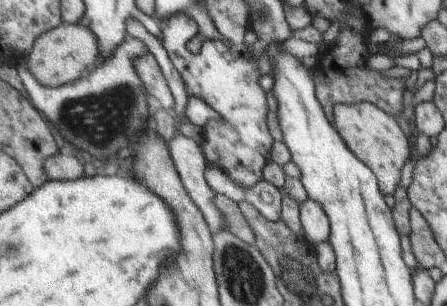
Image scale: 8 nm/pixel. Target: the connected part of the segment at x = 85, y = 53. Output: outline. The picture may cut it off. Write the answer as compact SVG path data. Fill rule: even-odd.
M61 23L38 37L35 48L28 57L28 64L37 81L49 88L57 88L80 79L96 65L98 55L98 39L86 26Z

